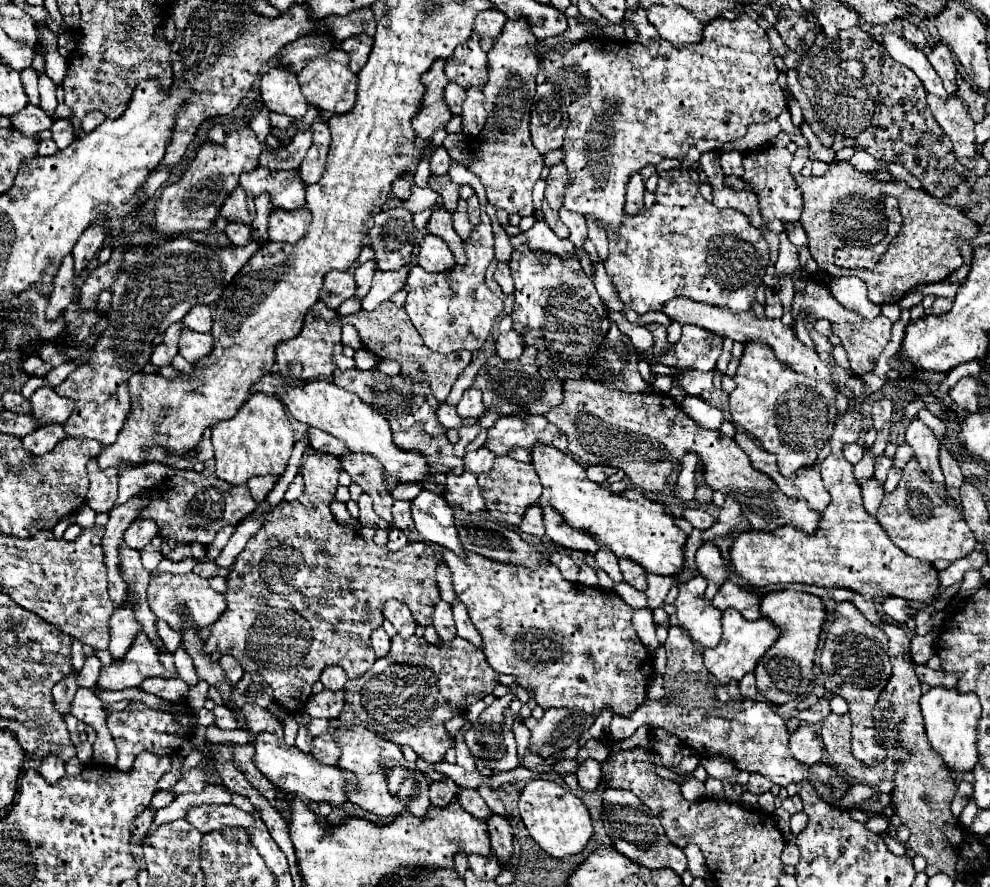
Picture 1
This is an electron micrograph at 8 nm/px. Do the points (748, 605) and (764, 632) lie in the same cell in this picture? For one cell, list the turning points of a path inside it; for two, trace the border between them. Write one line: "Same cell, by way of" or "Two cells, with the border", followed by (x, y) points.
Two cells, with the border (722, 612), (728, 610), (728, 608), (735, 608), (735, 610), (742, 613), (744, 618), (753, 622), (762, 617)

